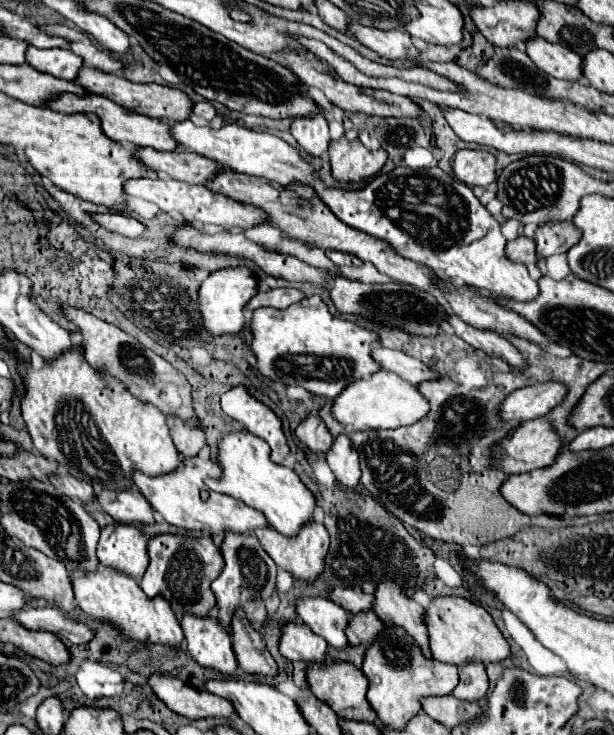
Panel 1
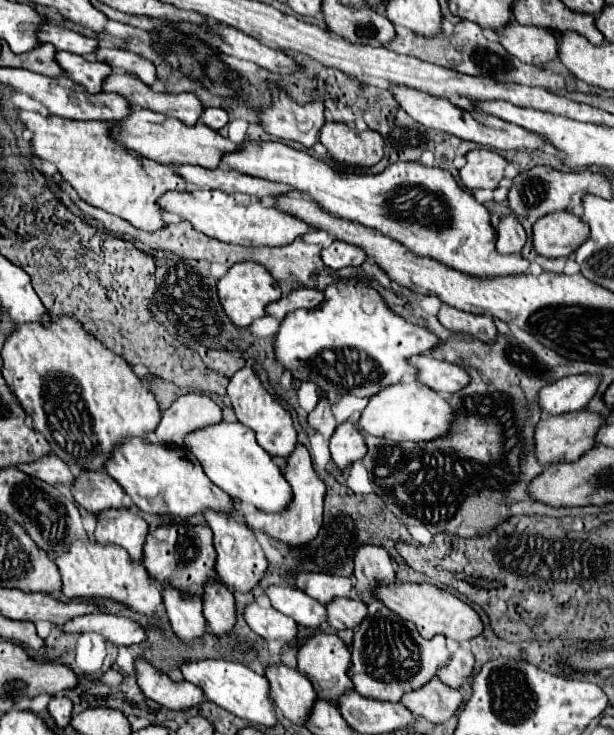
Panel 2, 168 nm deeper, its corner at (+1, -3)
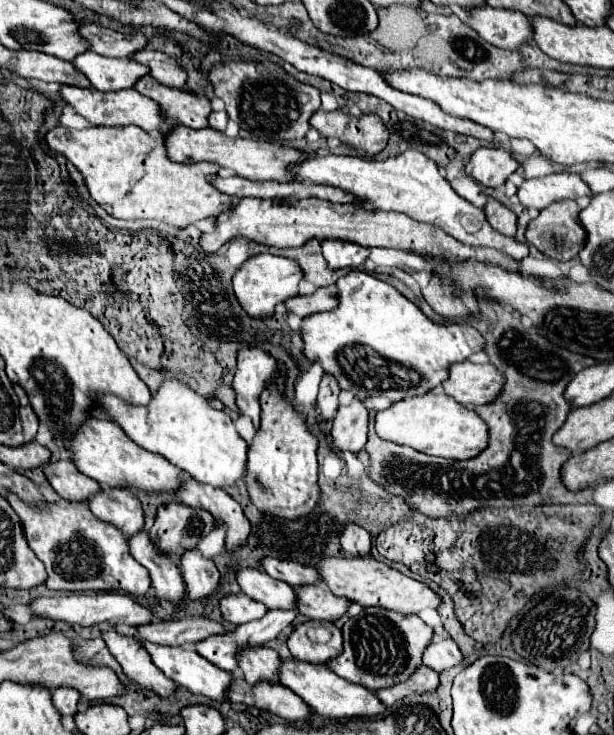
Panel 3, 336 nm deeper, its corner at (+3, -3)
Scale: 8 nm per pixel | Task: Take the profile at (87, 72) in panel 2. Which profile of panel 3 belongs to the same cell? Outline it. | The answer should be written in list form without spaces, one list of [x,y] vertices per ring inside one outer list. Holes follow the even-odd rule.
[[[94,52],[78,54],[72,64],[90,80],[92,88],[100,92],[132,88],[140,76],[148,74],[142,64],[136,64],[130,58],[108,58]]]

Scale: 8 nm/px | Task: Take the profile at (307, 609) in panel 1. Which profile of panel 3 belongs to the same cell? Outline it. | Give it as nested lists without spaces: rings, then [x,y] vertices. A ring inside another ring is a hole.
[[[242,568],[238,570],[238,584],[252,600],[262,602],[270,610],[296,610],[296,590],[262,570]]]

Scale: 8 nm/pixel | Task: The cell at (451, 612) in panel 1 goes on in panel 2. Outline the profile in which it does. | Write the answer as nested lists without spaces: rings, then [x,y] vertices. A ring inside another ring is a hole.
[[[396,580],[394,584],[376,584],[374,596],[378,602],[382,602],[386,608],[396,612],[404,620],[414,622],[414,626],[424,638],[432,638],[434,634],[444,634],[446,638],[452,638],[462,644],[462,642],[468,642],[472,636],[476,636],[478,632],[482,632],[480,616],[466,602],[462,602],[448,590],[442,590],[434,584],[428,584],[428,582],[416,584],[416,582]]]

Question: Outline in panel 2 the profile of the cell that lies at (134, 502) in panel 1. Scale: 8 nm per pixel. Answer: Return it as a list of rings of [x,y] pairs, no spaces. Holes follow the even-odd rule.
[[[82,472],[70,484],[74,500],[88,512],[100,514],[110,508],[122,508],[122,488],[104,472]]]

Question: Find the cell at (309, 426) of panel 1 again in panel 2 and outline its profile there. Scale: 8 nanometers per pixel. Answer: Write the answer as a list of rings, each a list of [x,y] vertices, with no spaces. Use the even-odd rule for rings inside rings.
[[[322,398],[318,402],[318,406],[308,414],[308,422],[314,430],[318,430],[324,438],[330,438],[336,430],[336,420],[334,420],[334,414],[330,410],[330,400],[328,398]]]

